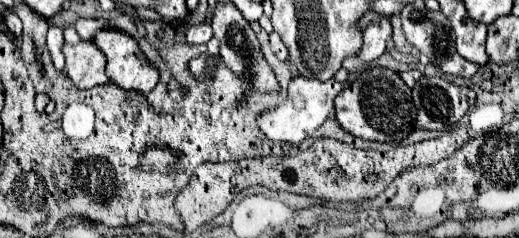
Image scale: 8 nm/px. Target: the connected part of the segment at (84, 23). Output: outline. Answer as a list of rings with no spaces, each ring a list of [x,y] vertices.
[[[81,18],[81,20],[77,20],[77,24],[75,24],[81,40],[89,40],[89,38],[93,40],[93,36],[95,36],[99,30],[107,28],[107,26],[111,26],[111,22],[105,20],[105,18],[91,18],[91,20],[89,20],[89,18]]]

